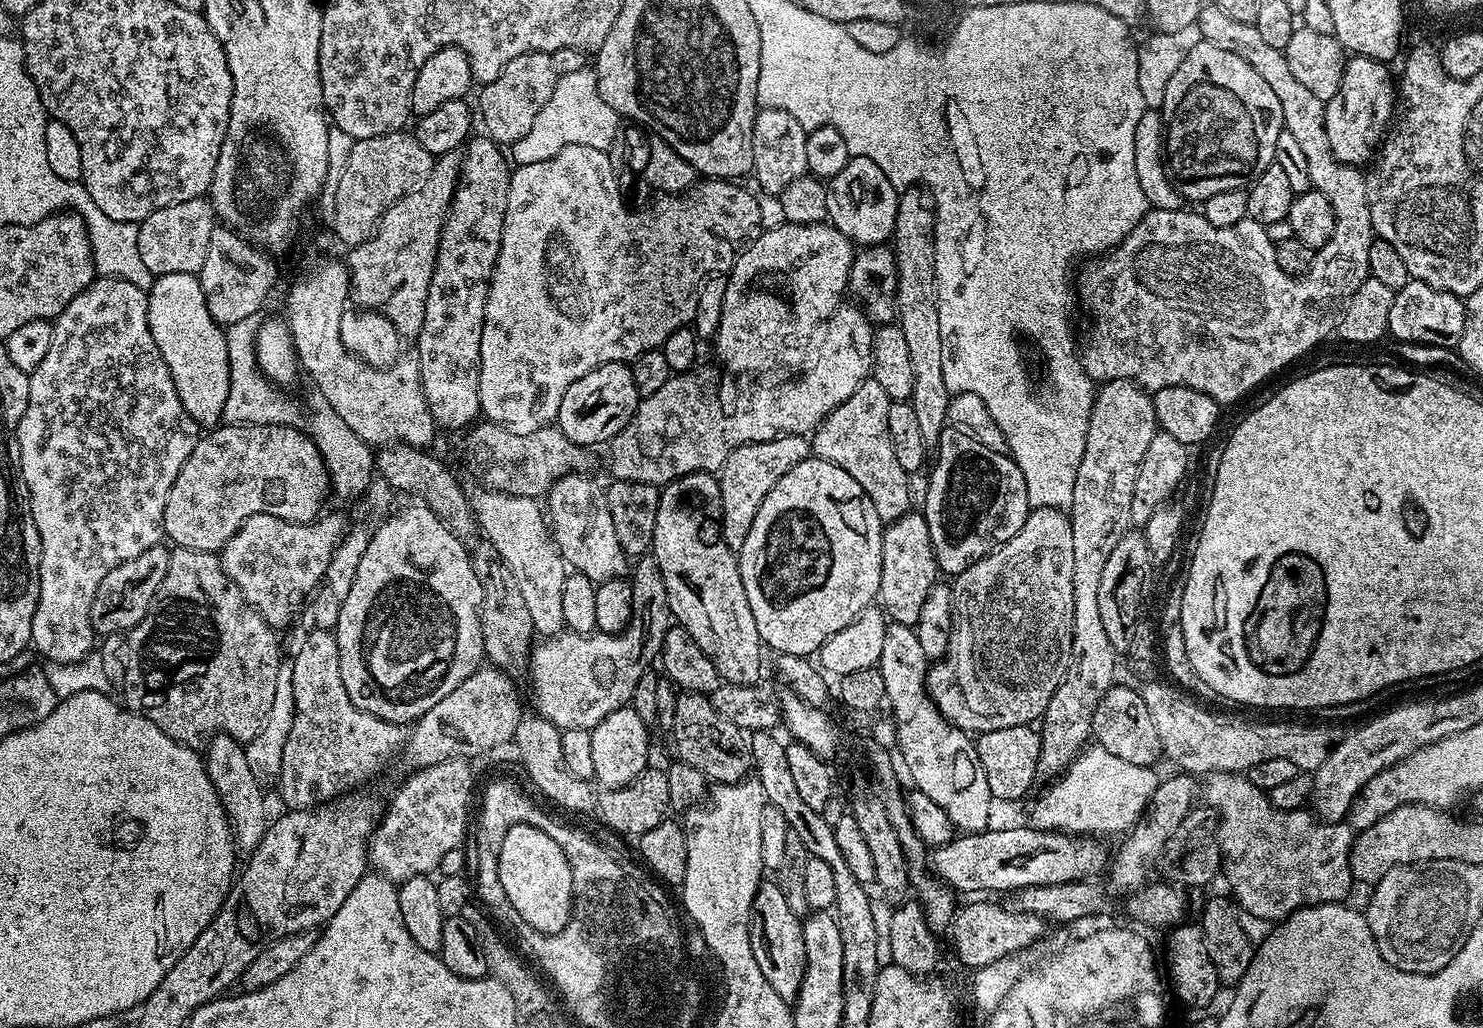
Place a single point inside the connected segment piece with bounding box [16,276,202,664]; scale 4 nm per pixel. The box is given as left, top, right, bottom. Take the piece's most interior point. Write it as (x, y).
(103, 436)

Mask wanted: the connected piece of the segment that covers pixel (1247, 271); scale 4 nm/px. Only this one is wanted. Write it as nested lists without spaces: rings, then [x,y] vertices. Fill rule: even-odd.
[[[1215,2],[1209,3],[1201,10],[1198,21],[1199,28],[1199,39],[1210,42],[1221,50],[1228,50],[1230,54],[1238,54],[1238,58],[1246,58],[1246,62],[1250,62],[1250,66],[1254,66],[1254,70],[1258,70],[1258,74],[1262,74],[1262,78],[1266,78],[1266,82],[1278,94],[1278,98],[1282,102],[1284,127],[1297,140],[1301,150],[1307,154],[1315,191],[1323,194],[1325,200],[1332,205],[1332,210],[1336,217],[1336,226],[1326,243],[1319,245],[1310,271],[1297,277],[1291,276],[1288,272],[1282,270],[1280,264],[1278,264],[1276,244],[1272,239],[1271,231],[1265,225],[1253,220],[1252,217],[1247,216],[1242,222],[1236,222],[1233,226],[1219,228],[1218,226],[1210,226],[1210,222],[1206,221],[1203,213],[1197,211],[1196,213],[1188,212],[1186,208],[1181,208],[1178,211],[1152,208],[1142,218],[1142,222],[1138,222],[1138,226],[1134,226],[1134,230],[1130,230],[1130,234],[1120,245],[1113,248],[1111,252],[1103,253],[1099,258],[1089,259],[1085,263],[1088,265],[1081,270],[1080,276],[1078,272],[1078,275],[1075,277],[1074,287],[1079,299],[1082,301],[1082,304],[1085,304],[1092,311],[1092,329],[1089,330],[1088,337],[1085,340],[1083,337],[1082,343],[1078,348],[1078,355],[1080,357],[1080,364],[1086,370],[1088,377],[1094,382],[1132,380],[1149,394],[1162,390],[1166,386],[1190,386],[1190,390],[1202,390],[1202,394],[1210,394],[1210,398],[1214,398],[1217,404],[1227,406],[1227,404],[1234,403],[1235,400],[1242,399],[1251,388],[1258,387],[1267,376],[1274,375],[1279,368],[1286,367],[1291,360],[1296,360],[1299,356],[1306,355],[1315,344],[1322,343],[1328,335],[1331,334],[1332,336],[1337,331],[1337,325],[1348,305],[1348,301],[1370,276],[1372,270],[1370,252],[1374,239],[1374,229],[1372,227],[1369,181],[1364,181],[1364,176],[1360,173],[1363,171],[1357,165],[1344,164],[1336,159],[1335,154],[1332,153],[1330,142],[1328,141],[1327,128],[1324,125],[1325,101],[1314,98],[1314,94],[1310,94],[1310,90],[1306,90],[1306,86],[1302,86],[1302,82],[1298,82],[1298,78],[1294,78],[1294,73],[1290,70],[1283,51],[1268,45],[1262,38],[1262,34],[1258,34],[1256,25],[1235,21],[1234,18],[1230,18],[1226,14],[1226,10],[1219,8]]]

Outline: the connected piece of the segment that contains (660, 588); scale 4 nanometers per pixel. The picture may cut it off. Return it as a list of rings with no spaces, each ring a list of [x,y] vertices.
[[[645,554],[635,561],[634,567],[630,572],[630,583],[632,585],[632,617],[628,619],[628,625],[624,627],[623,632],[617,634],[615,632],[601,632],[597,630],[587,636],[580,636],[576,632],[565,630],[556,633],[554,636],[541,639],[541,644],[539,641],[532,649],[530,671],[532,670],[532,696],[536,699],[535,711],[539,713],[539,715],[546,717],[548,721],[561,730],[566,728],[594,729],[598,726],[598,722],[602,722],[602,718],[614,714],[614,710],[631,705],[634,686],[638,686],[638,678],[642,678],[642,674],[649,671],[651,664],[648,663],[650,663],[651,660],[655,661],[660,655],[660,648],[664,645],[666,634],[669,628],[673,627],[674,621],[672,618],[672,611],[670,610],[670,602],[666,598],[666,582],[662,582],[662,574],[658,570],[654,557],[650,554]]]

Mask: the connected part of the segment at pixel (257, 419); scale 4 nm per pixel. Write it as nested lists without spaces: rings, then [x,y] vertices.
[[[255,315],[240,322],[227,325],[228,373],[230,387],[227,390],[221,421],[225,424],[290,425],[295,427],[301,422],[299,406],[288,397],[280,394],[257,364],[256,336],[261,319]]]

